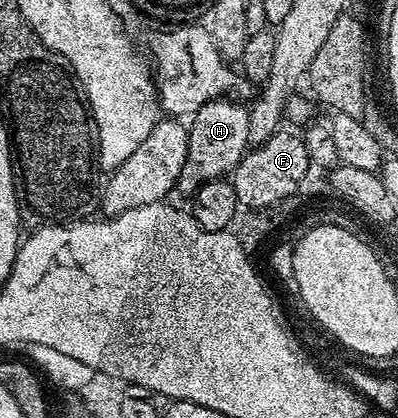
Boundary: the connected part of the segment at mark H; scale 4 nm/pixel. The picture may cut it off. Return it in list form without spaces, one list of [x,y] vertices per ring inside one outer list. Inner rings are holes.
[[[221,97],[197,108],[188,125],[187,155],[179,173],[177,192],[190,197],[204,184],[231,174],[248,151],[247,108]]]

